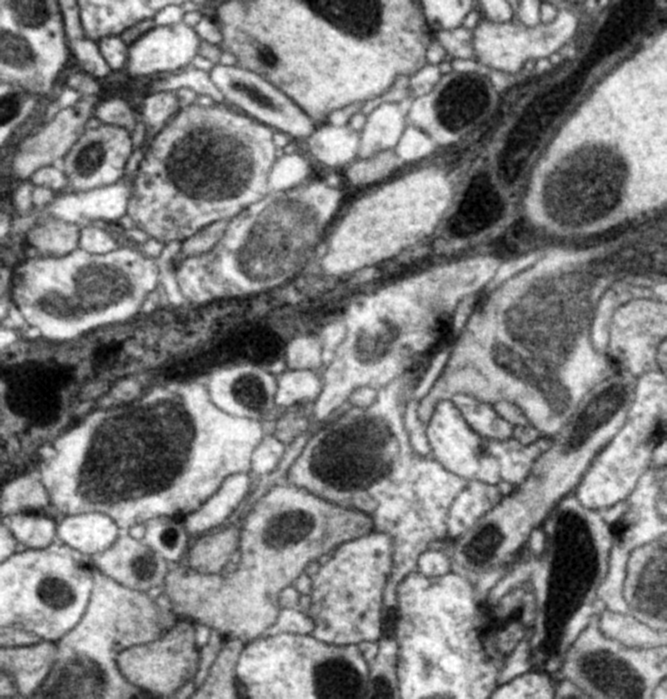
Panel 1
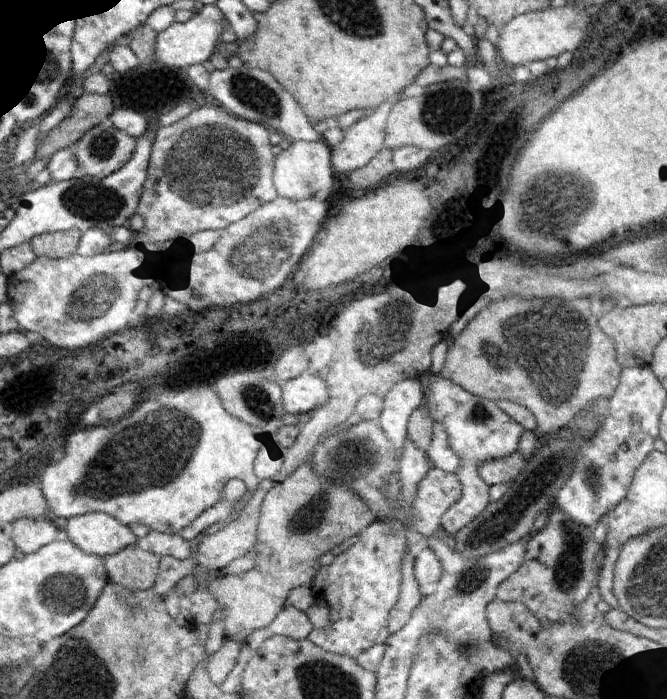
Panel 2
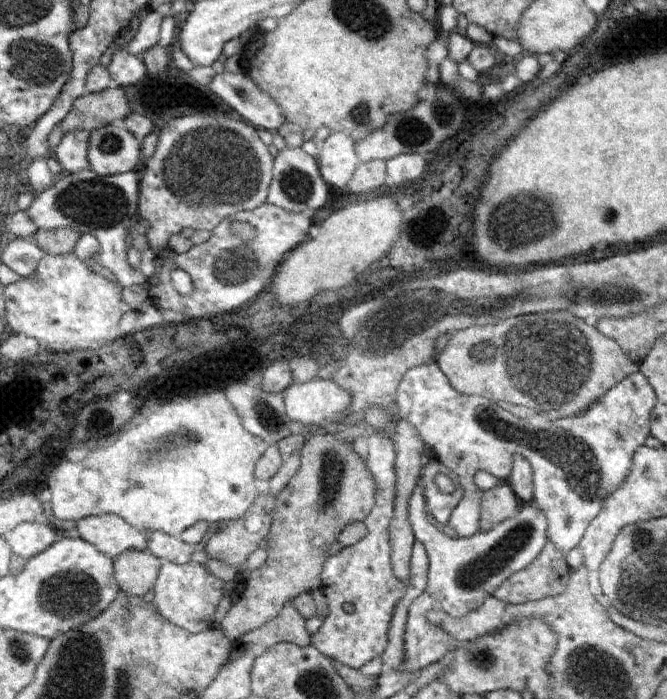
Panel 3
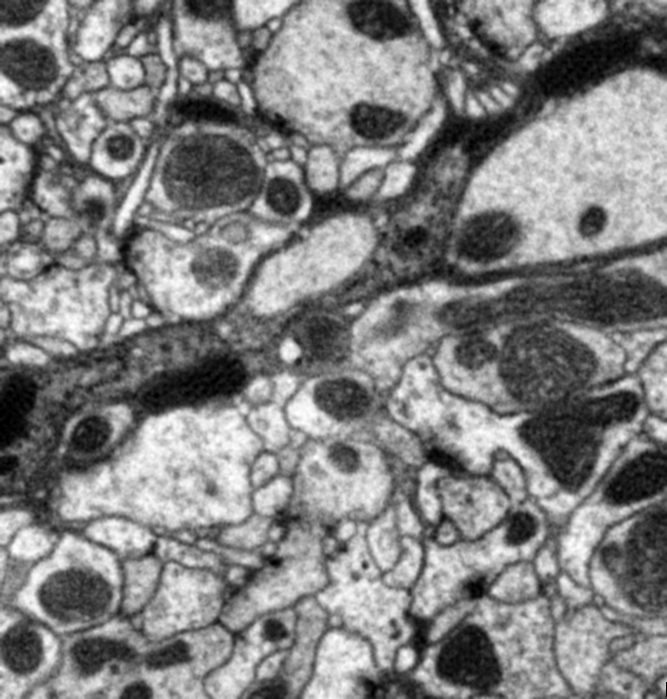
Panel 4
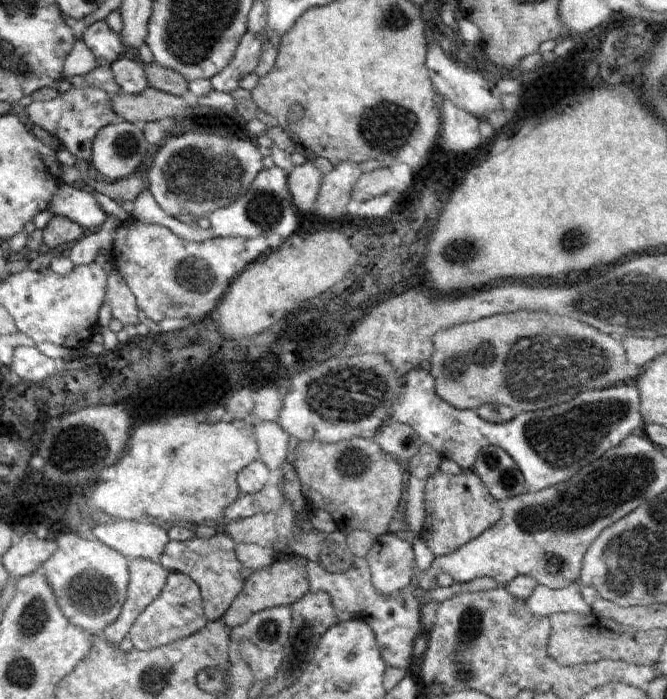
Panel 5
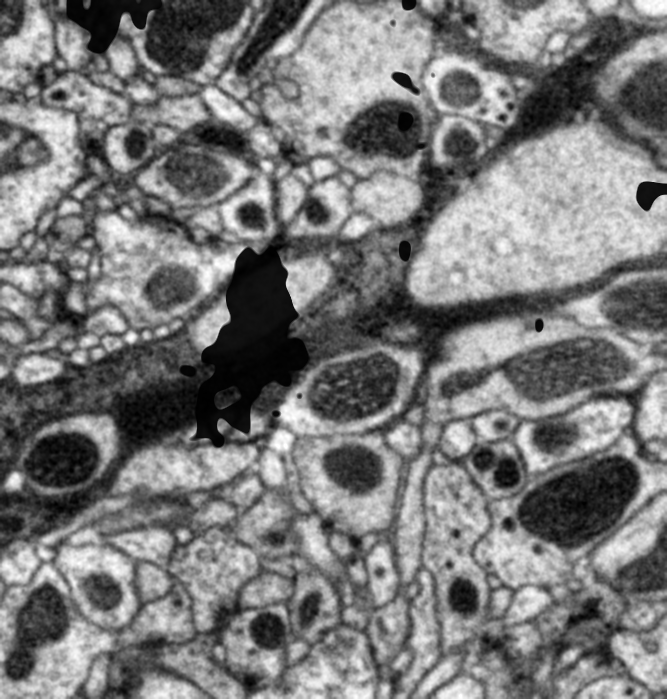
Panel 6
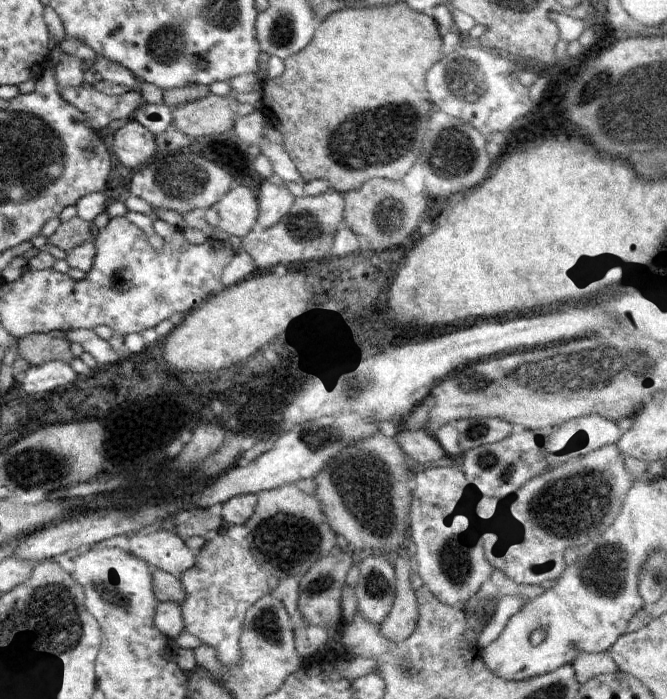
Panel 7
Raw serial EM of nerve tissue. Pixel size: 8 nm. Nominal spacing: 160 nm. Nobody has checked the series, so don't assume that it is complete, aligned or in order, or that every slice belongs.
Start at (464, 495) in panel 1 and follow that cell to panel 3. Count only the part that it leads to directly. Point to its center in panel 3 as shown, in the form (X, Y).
(577, 462)

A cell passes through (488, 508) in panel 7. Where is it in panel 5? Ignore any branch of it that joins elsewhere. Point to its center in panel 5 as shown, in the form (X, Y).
(544, 534)

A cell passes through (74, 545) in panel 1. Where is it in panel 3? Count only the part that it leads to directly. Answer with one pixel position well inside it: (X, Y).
(108, 533)

